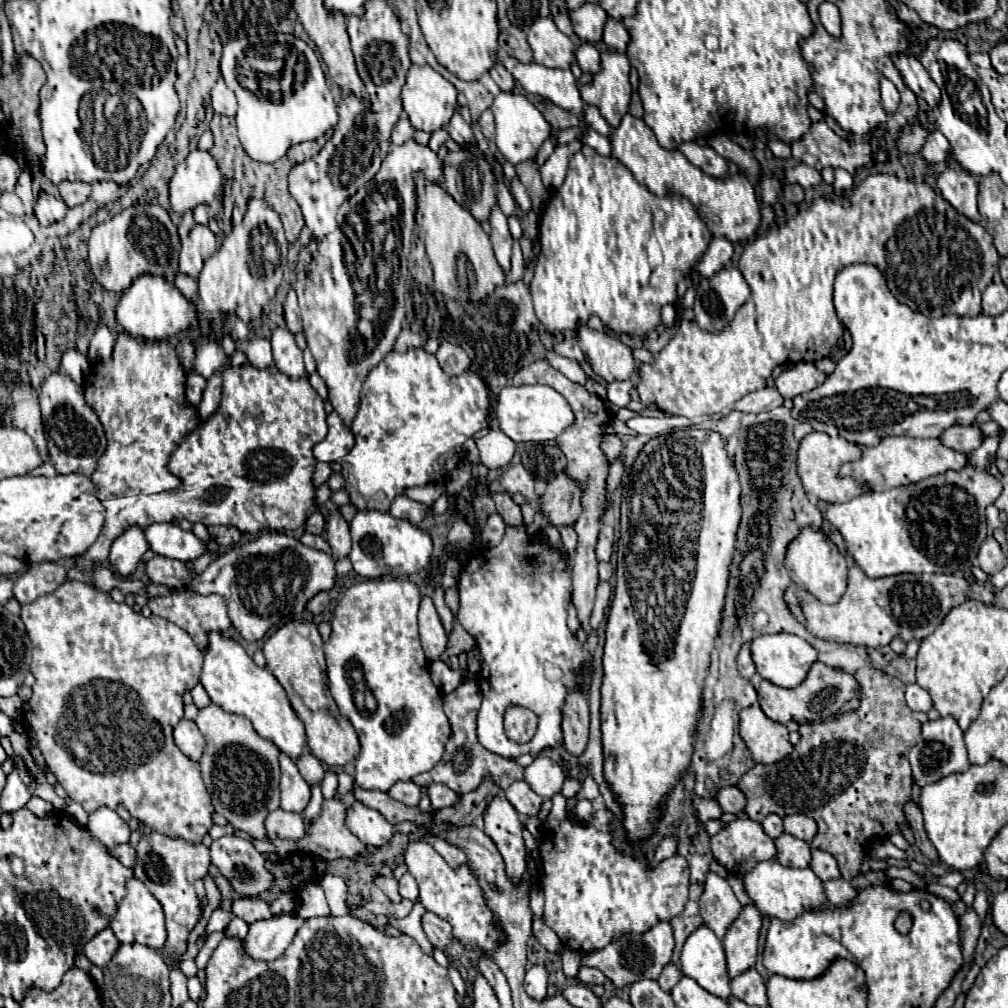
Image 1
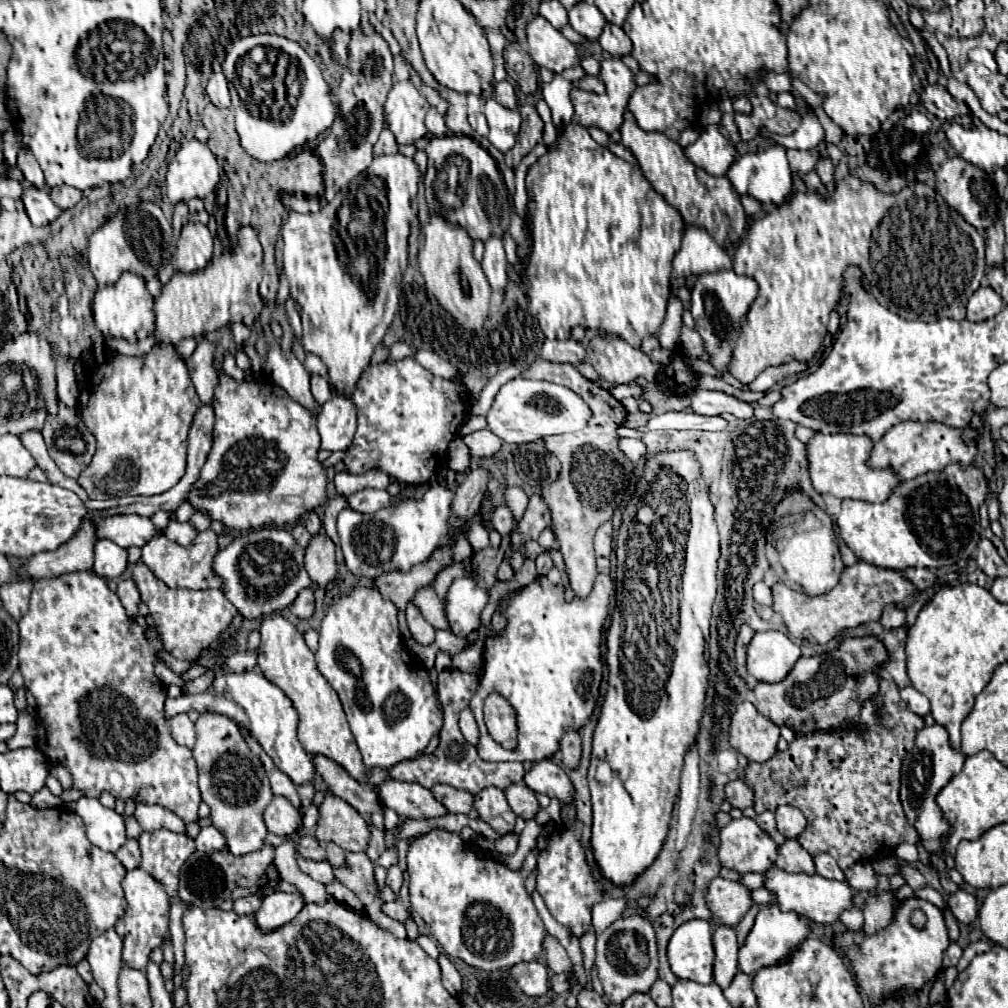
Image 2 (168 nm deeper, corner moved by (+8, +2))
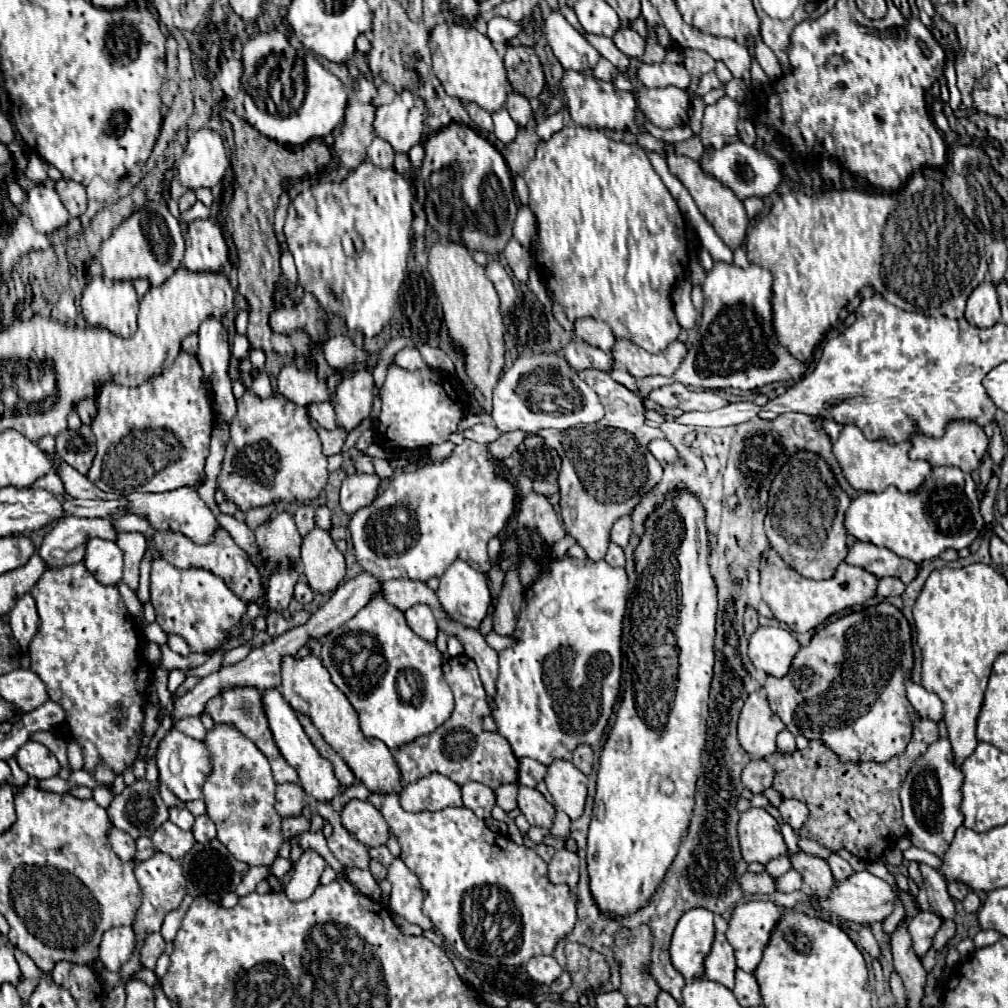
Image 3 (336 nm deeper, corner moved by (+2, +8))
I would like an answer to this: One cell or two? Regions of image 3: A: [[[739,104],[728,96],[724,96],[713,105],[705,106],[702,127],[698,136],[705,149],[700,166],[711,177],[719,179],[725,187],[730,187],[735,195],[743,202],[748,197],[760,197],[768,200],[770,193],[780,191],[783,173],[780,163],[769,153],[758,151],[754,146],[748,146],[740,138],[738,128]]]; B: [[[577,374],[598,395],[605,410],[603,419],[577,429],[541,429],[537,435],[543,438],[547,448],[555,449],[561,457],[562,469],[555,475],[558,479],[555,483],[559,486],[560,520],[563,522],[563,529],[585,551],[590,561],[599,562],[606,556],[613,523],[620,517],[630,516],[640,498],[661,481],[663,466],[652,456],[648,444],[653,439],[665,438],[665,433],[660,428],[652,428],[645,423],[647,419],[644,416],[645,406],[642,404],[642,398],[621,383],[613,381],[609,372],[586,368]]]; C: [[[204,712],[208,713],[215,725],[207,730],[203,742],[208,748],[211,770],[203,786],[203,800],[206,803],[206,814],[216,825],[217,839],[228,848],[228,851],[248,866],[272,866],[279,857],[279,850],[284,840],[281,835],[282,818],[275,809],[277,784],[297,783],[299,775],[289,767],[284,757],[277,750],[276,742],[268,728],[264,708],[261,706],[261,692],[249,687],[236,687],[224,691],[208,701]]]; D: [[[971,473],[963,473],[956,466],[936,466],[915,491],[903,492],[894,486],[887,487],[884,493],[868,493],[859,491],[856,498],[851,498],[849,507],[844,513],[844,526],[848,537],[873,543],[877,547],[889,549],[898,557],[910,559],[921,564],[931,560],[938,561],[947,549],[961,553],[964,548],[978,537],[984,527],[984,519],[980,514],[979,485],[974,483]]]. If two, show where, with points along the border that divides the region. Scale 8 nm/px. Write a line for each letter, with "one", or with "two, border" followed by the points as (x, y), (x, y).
A: two, border (741, 140), (731, 142), (722, 148), (705, 150)
B: one
C: two, border (215, 724), (217, 722), (231, 722), (245, 734), (268, 761), (272, 778), (277, 783)
D: one

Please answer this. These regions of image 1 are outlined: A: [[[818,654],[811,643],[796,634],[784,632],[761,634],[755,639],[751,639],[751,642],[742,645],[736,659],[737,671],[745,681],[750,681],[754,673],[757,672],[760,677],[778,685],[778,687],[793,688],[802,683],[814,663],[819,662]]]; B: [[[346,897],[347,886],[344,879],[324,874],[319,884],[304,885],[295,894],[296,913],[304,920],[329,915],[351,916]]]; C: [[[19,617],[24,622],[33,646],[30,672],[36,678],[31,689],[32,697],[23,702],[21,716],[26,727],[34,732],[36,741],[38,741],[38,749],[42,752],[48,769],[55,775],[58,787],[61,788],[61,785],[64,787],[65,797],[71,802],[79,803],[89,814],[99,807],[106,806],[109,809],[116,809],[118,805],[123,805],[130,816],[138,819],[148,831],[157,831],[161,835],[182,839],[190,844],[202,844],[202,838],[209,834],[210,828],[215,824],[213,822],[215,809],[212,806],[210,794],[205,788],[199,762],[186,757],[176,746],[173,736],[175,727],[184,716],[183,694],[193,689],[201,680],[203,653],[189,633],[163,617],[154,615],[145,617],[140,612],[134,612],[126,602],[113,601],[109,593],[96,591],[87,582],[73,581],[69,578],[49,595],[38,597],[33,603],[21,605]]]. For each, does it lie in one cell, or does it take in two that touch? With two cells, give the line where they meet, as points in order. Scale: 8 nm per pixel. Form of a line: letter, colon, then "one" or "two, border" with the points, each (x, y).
A: two, border (750, 642), (749, 653), (756, 671)
B: two, border (319, 884), (325, 899), (331, 914)
C: one

